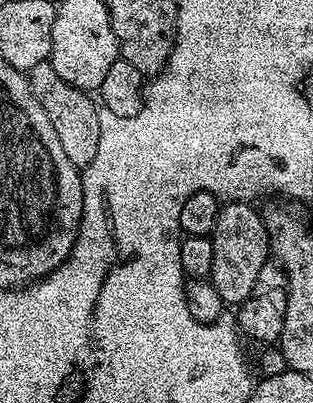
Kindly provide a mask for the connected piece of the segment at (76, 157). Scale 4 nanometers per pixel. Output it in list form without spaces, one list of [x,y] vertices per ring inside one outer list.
[[[51,61],[34,64],[34,68],[26,72],[26,77],[30,84],[30,92],[34,92],[34,100],[38,100],[46,116],[50,116],[50,124],[54,124],[54,132],[58,132],[58,140],[66,151],[70,164],[74,164],[77,168],[88,166],[90,160],[98,156],[100,139],[100,110],[93,95],[66,84],[66,80],[62,80],[62,76],[54,72]]]

